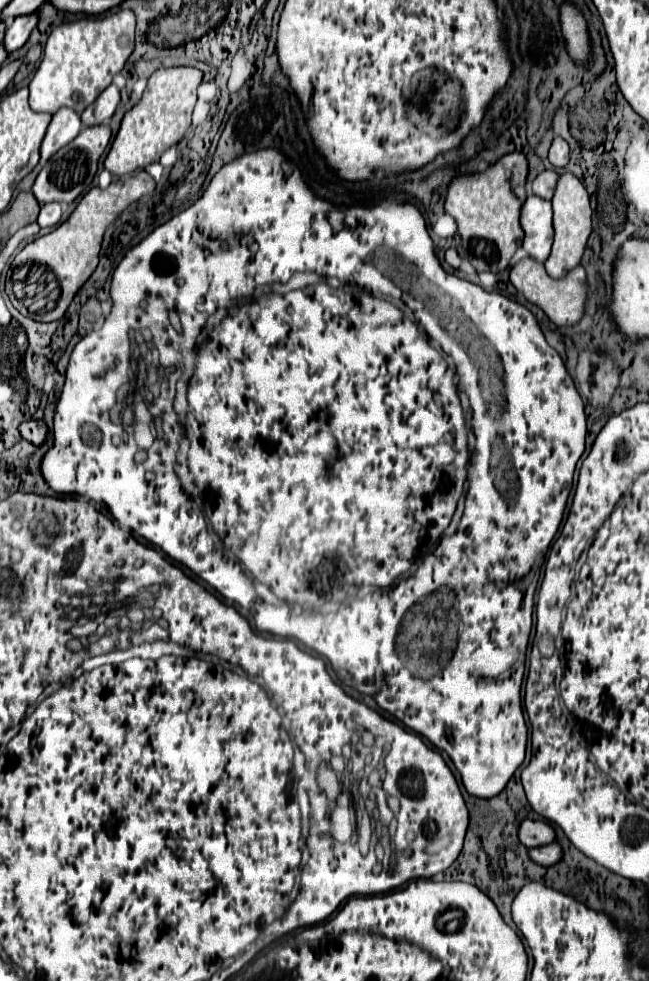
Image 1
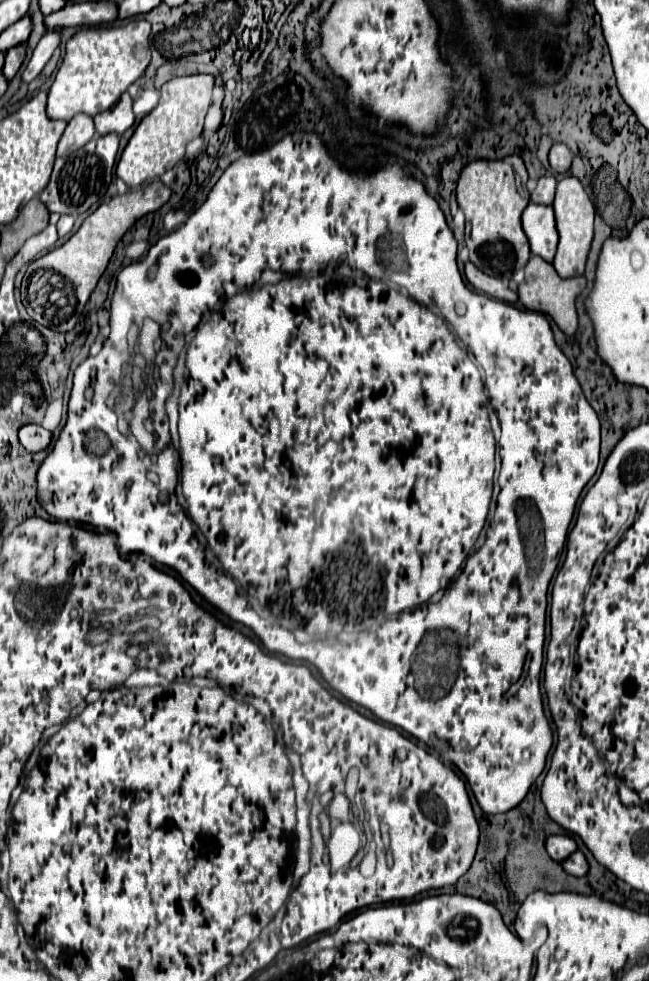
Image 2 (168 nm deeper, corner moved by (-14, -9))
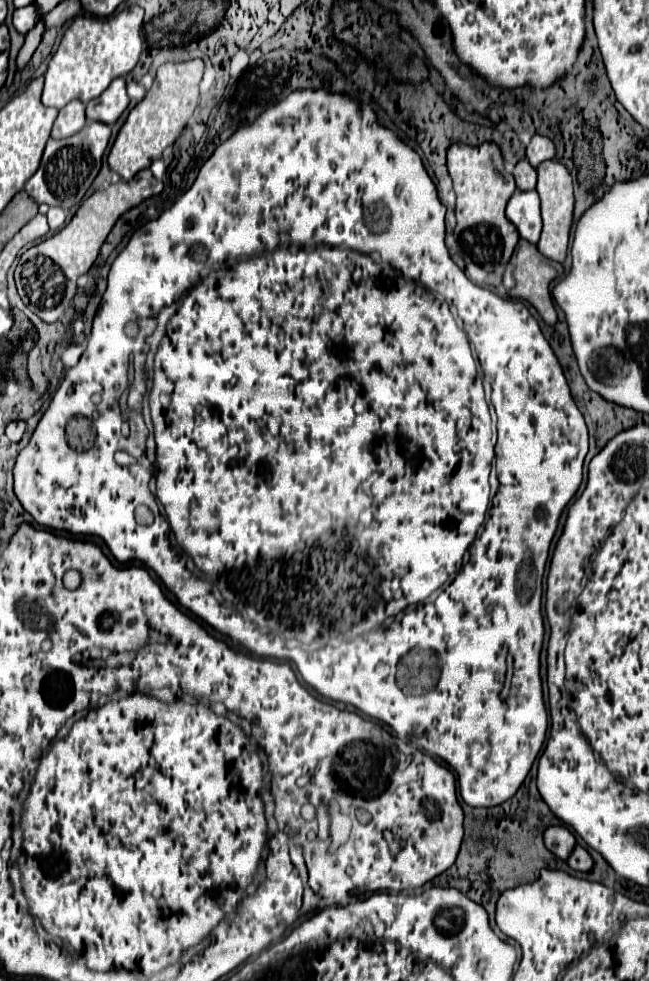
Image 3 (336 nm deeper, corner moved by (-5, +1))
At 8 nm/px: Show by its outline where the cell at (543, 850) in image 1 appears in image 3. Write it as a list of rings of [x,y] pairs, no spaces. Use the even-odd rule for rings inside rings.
[[[576,846],[574,850],[572,850],[572,854],[568,856],[568,866],[572,868],[572,870],[580,870],[580,872],[588,872],[590,868],[592,868],[592,858],[590,858],[590,854],[582,848],[582,846]]]

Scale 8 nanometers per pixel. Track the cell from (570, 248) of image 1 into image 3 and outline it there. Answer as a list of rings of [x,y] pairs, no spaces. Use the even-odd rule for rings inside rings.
[[[554,160],[542,162],[538,168],[538,194],[542,200],[542,220],[544,220],[544,228],[542,228],[542,236],[538,242],[538,250],[554,260],[554,262],[564,262],[566,260],[566,252],[568,252],[568,242],[570,242],[570,228],[574,222],[574,190],[572,190],[572,176],[570,172]]]

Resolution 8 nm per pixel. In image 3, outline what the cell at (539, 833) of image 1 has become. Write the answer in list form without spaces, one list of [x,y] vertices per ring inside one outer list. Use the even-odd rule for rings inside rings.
[[[550,826],[544,832],[544,844],[546,844],[546,848],[554,856],[566,860],[568,854],[570,854],[570,850],[574,848],[576,840],[574,840],[574,836],[572,836],[572,832],[568,828],[564,828],[564,826]]]

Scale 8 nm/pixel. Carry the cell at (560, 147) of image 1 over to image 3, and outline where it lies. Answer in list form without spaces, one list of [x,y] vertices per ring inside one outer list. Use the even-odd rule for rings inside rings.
[[[534,136],[532,142],[528,144],[526,148],[526,158],[528,162],[536,168],[538,164],[546,162],[546,160],[552,160],[556,156],[556,148],[554,148],[554,142],[546,136]]]

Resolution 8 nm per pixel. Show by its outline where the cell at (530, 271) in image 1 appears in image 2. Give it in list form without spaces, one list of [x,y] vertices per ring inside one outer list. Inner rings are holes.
[[[531,256],[531,260],[525,266],[525,282],[519,286],[519,300],[527,310],[535,310],[541,314],[547,314],[555,320],[555,324],[565,332],[565,334],[575,334],[577,330],[577,312],[575,312],[575,298],[577,294],[585,288],[585,278],[575,276],[575,278],[561,278],[555,268],[545,262],[539,256]]]

